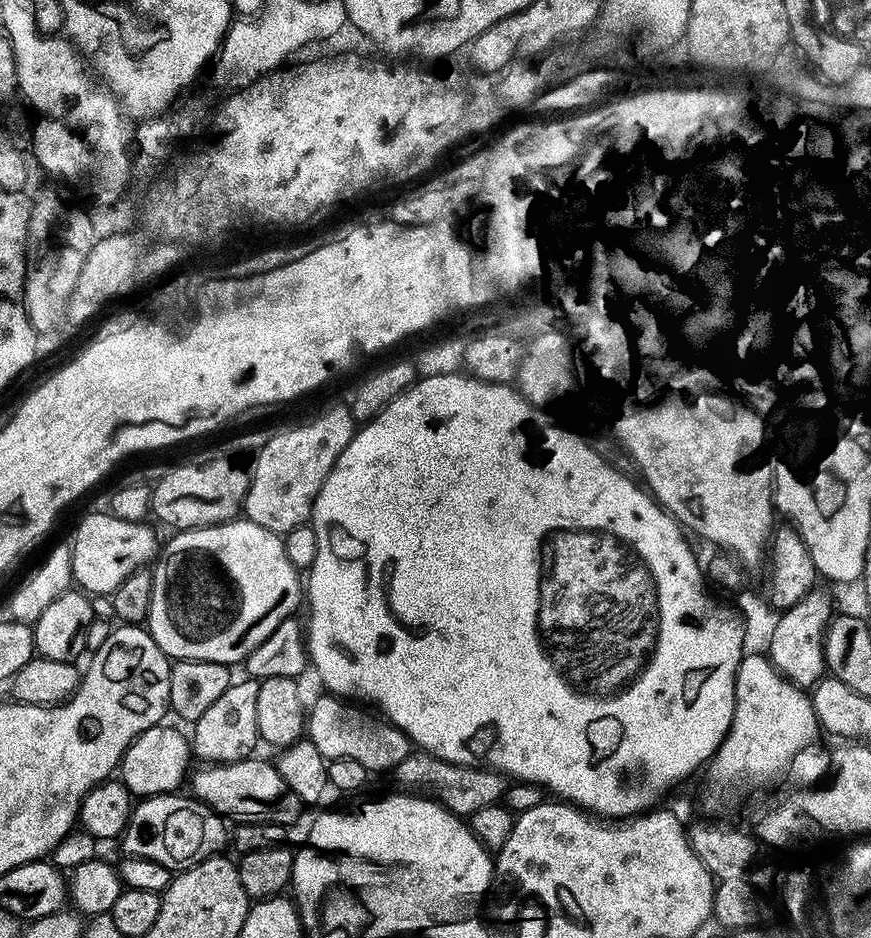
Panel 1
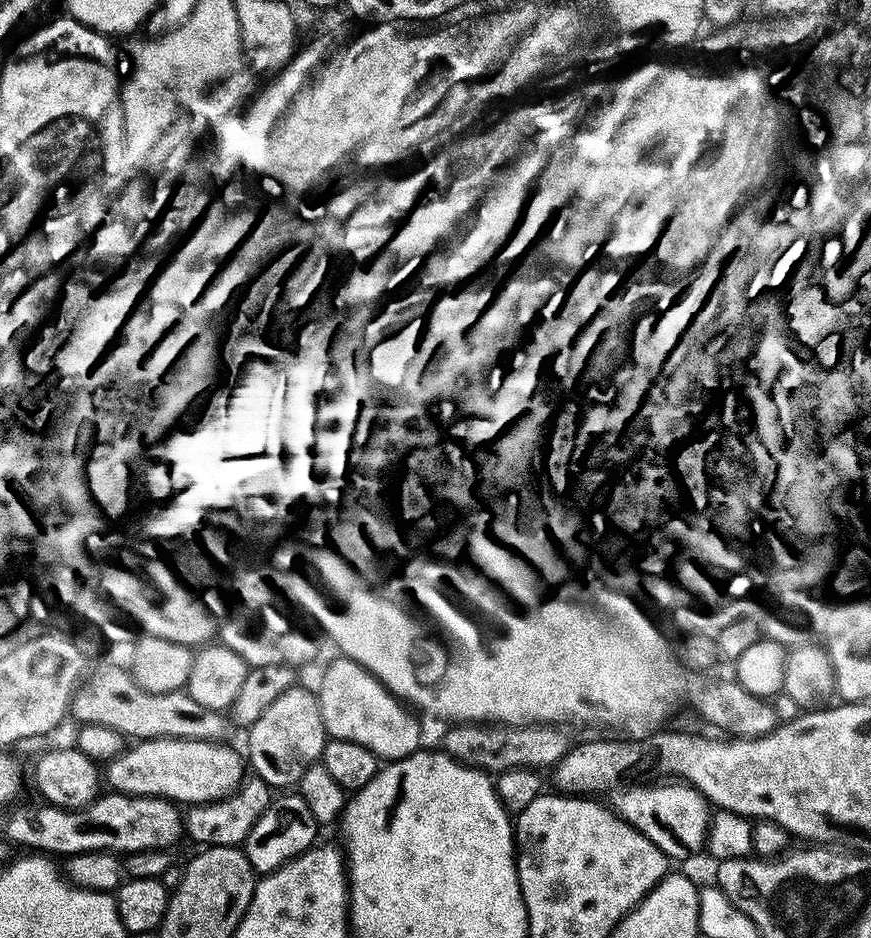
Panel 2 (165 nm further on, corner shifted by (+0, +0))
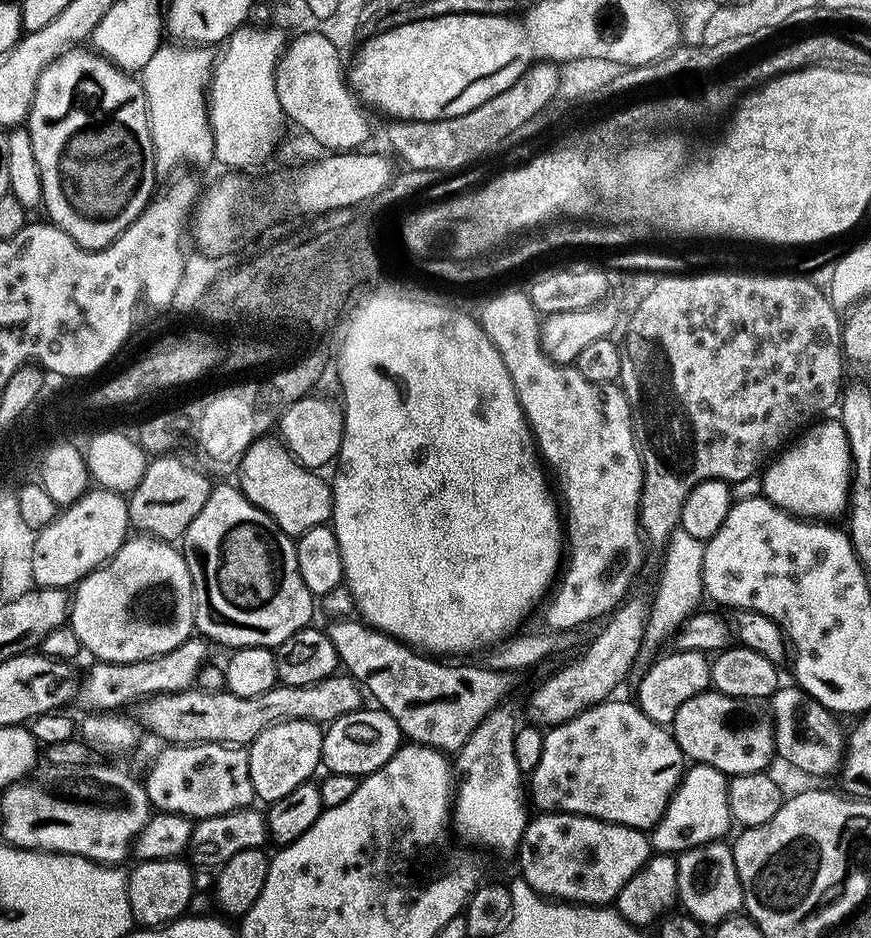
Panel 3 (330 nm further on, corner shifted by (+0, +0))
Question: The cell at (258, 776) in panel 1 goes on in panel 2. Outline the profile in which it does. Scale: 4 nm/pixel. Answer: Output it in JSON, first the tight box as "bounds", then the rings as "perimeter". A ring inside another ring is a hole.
{"bounds":[102,737,246,806],"perimeter":[[[182,737],[141,740],[125,747],[105,763],[102,776],[111,791],[121,792],[123,796],[156,796],[180,806],[209,804],[211,800],[221,800],[235,792],[246,776],[245,757],[214,741],[212,738],[184,740]]]}

